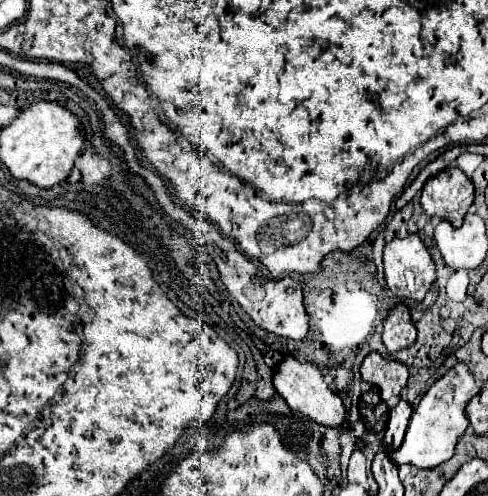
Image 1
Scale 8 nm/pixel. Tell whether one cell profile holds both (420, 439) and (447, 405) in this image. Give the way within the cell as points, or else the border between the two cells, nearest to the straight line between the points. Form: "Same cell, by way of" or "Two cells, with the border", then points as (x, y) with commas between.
Same cell, by way of (428, 420)

